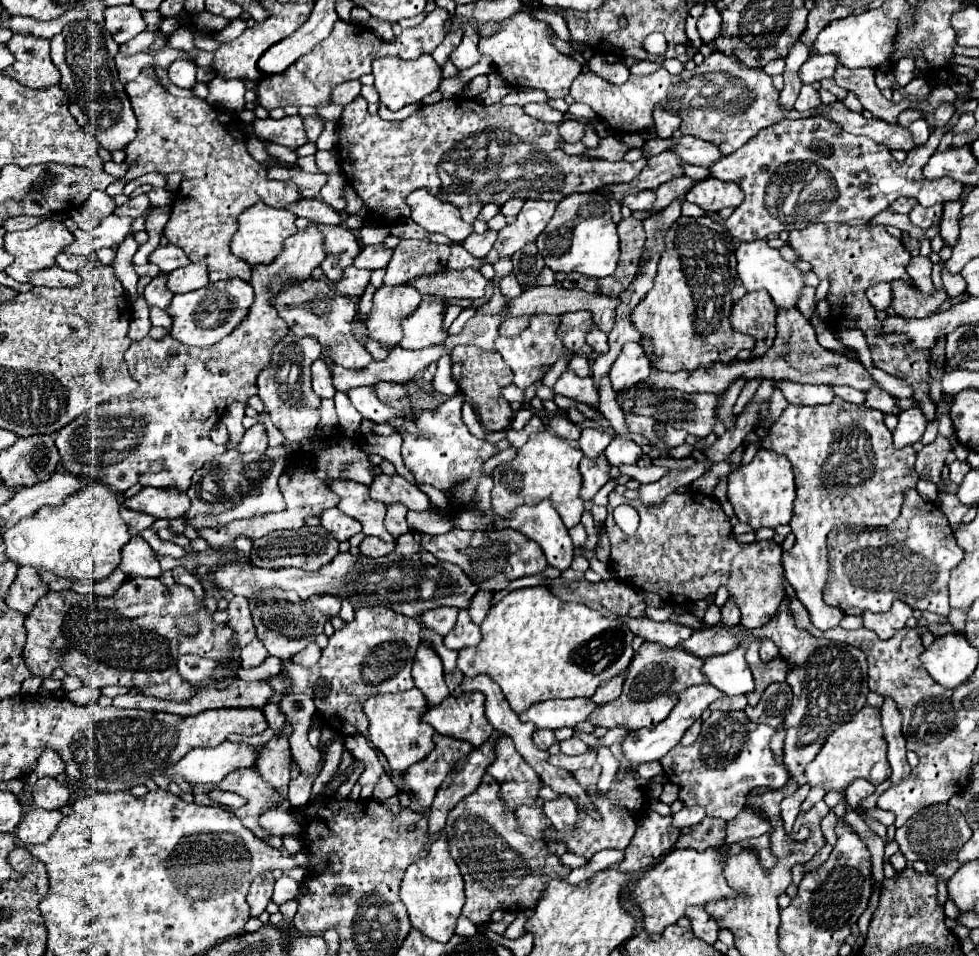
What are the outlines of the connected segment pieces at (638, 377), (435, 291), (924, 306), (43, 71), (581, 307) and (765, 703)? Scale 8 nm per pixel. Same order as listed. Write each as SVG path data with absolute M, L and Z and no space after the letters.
M626 343L610 369L610 381L614 391L620 393L638 381L644 381L650 375L650 371L652 363L644 355L642 347L638 343Z
M464 269L464 271L442 271L438 275L422 277L410 281L422 295L442 295L450 297L466 297L466 299L482 299L486 293L488 281L478 269Z
M896 279L892 285L892 309L902 317L930 317L948 299L946 289L934 289L934 293L922 293L916 285Z
M14 33L6 43L14 51L14 63L2 71L6 77L30 89L46 89L60 83L58 69L50 59L50 41L30 33Z
M534 287L522 291L520 297L510 299L510 307L506 313L512 315L528 315L528 313L548 313L562 315L568 311L590 311L594 315L594 323L598 329L608 331L614 323L614 307L608 297L592 295L580 289L564 289L564 287Z
M786 681L772 683L762 693L762 699L758 701L758 705L754 709L748 705L744 711L750 717L750 721L754 723L766 723L770 727L780 729L784 723L786 711L790 711L790 703L792 703L790 685Z

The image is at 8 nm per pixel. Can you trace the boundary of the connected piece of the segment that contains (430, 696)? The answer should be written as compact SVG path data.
M418 647L418 653L414 657L414 667L412 667L412 677L414 685L424 693L430 705L440 705L450 693L444 681L444 671L442 671L442 661L434 651L426 651L426 647Z

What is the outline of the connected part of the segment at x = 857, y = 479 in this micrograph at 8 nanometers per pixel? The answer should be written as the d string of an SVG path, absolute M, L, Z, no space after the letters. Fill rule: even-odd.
M834 399L830 405L794 407L788 405L762 441L768 451L778 449L788 457L796 479L794 517L790 521L796 543L790 551L782 553L782 565L788 583L794 587L796 597L810 613L816 629L828 631L840 625L844 613L822 601L822 589L828 579L826 537L832 529L840 527L886 527L902 509L904 491L916 487L918 473L914 471L912 445L896 449L892 433L884 425L884 413L870 409L870 433L866 417L856 417L852 405ZM852 445L852 449L850 449Z

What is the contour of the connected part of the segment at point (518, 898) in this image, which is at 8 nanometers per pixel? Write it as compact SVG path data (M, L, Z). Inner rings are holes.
M484 775L478 789L450 811L446 833L450 853L466 883L466 905L462 915L480 925L490 921L494 909L514 913L536 909L540 893L556 875L554 867L558 867L558 857L546 849L546 843L520 831L516 815L510 813L504 799L500 799L500 787L494 777Z

